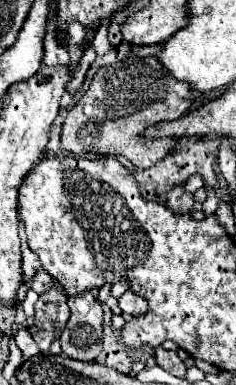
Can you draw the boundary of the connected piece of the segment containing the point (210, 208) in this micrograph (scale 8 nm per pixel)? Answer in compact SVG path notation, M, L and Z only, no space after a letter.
M204 184L204 188L207 191L207 199L202 204L202 209L207 216L215 213L219 206L219 199L216 197L215 193L209 185Z

